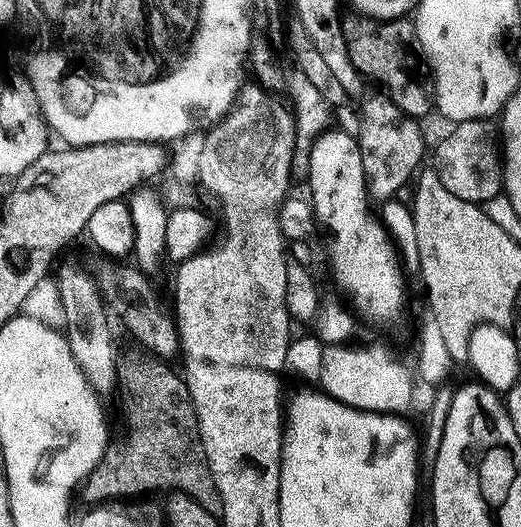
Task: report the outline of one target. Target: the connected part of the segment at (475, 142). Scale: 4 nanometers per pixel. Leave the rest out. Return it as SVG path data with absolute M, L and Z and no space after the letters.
M494 120L485 121L461 121L454 126L455 129L439 145L435 153L433 168L440 176L446 190L450 194L463 199L467 203L489 206L490 201L502 198L505 193L505 149L501 144L501 129Z

